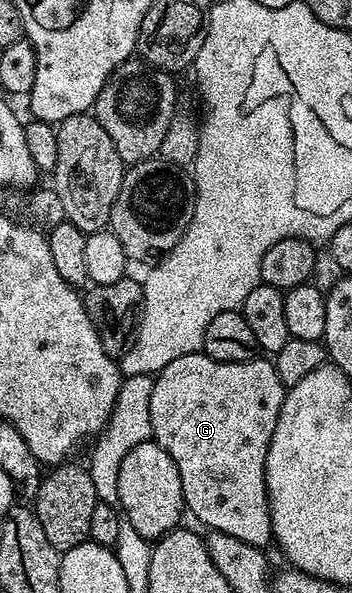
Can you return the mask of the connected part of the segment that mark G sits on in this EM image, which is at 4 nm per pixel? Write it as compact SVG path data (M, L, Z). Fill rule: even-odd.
M204 351L192 352L183 358L175 358L175 362L168 364L164 370L156 373L151 390L151 430L152 439L167 454L171 454L171 462L175 462L175 470L179 470L179 478L183 482L183 498L185 507L201 524L206 524L206 529L231 534L231 538L239 538L239 542L247 542L259 549L266 547L265 543L273 540L273 527L269 517L269 495L265 489L265 463L267 462L267 450L271 438L275 434L275 426L279 418L281 404L285 400L286 387L277 377L277 372L272 363L265 358L254 358L245 364L235 362L219 362L205 355Z

